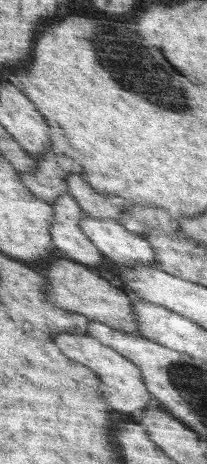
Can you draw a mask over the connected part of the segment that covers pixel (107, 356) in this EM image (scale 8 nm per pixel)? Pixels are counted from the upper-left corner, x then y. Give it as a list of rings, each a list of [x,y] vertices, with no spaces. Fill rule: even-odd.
[[[58,334],[56,342],[60,342],[60,346],[64,346],[64,354],[68,354],[68,358],[72,358],[72,360],[88,366],[90,370],[96,370],[96,374],[100,374],[100,378],[104,380],[104,390],[108,390],[108,406],[112,410],[122,410],[122,406],[120,406],[122,398],[124,398],[124,406],[126,406],[126,402],[128,402],[128,406],[134,404],[130,410],[146,410],[146,408],[160,406],[161,402],[146,390],[140,369],[124,356],[118,354],[118,351],[112,347],[84,334],[82,336]]]

